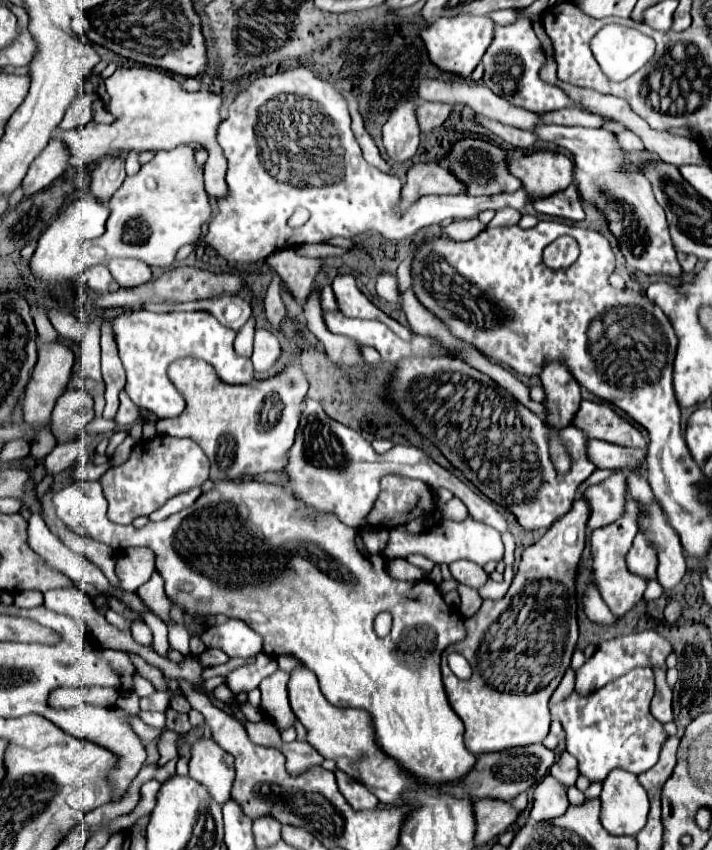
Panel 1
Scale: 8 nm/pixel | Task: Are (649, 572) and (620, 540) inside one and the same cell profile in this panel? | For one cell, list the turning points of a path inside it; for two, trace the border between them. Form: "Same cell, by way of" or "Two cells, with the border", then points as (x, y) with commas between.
Two cells, with the border (641, 532), (635, 536), (632, 548), (626, 557), (626, 565), (635, 576), (644, 578), (647, 581)

